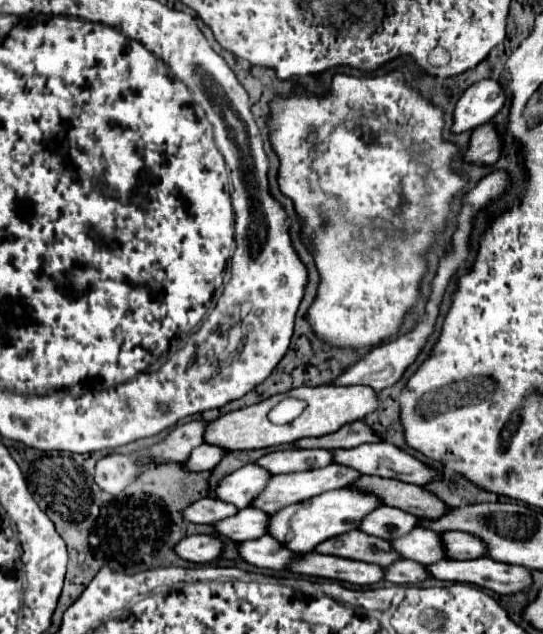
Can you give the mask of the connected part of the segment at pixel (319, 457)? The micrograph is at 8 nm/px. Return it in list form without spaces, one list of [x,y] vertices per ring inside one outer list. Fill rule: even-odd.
[[[287,448],[265,454],[257,460],[259,466],[269,470],[271,474],[287,474],[287,472],[303,472],[313,468],[323,468],[333,462],[333,450],[305,450],[305,448]]]

